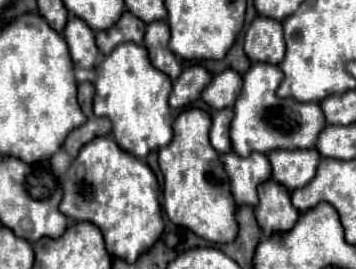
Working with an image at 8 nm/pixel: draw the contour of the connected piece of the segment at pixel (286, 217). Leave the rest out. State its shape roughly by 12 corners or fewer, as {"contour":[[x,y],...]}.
{"contour":[[273,178],[259,184],[255,216],[263,234],[293,228],[299,210]]}

